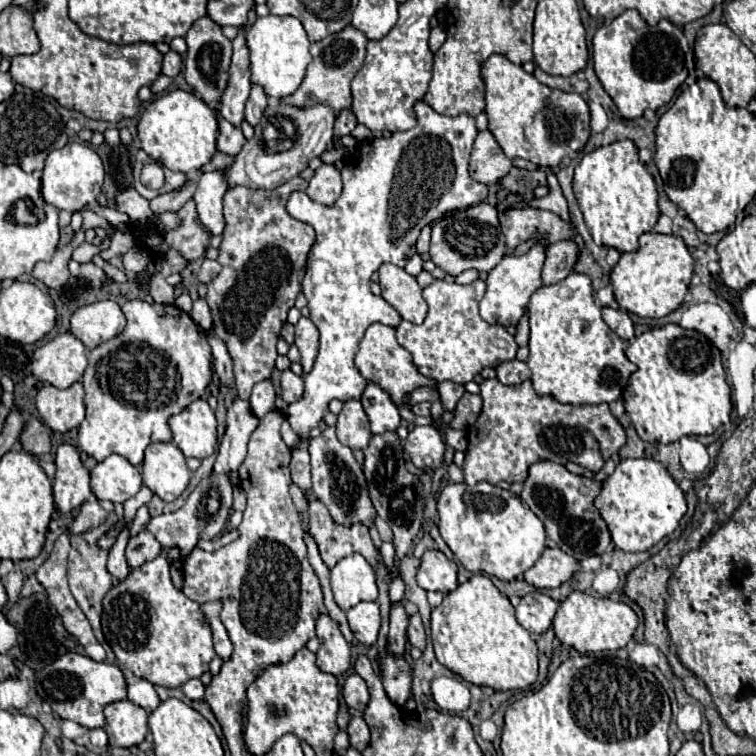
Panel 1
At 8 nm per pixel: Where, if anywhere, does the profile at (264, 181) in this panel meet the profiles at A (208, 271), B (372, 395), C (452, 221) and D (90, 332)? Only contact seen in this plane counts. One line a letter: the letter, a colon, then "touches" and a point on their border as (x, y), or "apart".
A: apart
B: apart
C: apart
D: apart

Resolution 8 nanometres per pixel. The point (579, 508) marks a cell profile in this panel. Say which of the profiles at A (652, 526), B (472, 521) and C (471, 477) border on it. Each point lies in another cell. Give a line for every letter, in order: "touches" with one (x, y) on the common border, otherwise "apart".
A: touches (601, 515)
B: touches (535, 514)
C: touches (540, 460)

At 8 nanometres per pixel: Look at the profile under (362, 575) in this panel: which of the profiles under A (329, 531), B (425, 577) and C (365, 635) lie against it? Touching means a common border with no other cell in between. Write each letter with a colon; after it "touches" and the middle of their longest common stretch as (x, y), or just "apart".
A: touches (351, 554)
B: apart
C: touches (360, 602)

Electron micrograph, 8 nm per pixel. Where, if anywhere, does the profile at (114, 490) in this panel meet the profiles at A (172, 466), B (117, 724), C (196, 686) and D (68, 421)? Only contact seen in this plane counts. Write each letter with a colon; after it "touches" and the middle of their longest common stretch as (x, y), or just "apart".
A: touches (141, 476)
B: apart
C: apart
D: apart

